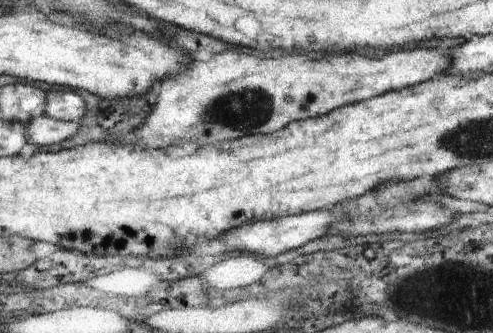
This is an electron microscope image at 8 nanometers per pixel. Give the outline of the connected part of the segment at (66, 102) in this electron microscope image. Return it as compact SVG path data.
M52 91L48 93L45 115L64 122L79 122L86 111L86 99L76 91Z

